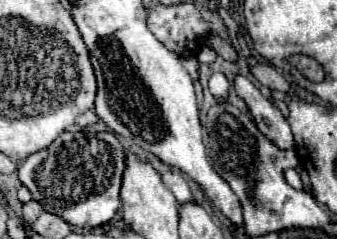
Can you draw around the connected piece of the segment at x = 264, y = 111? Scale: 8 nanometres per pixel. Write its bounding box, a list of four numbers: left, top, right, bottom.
[232,74,294,150]

